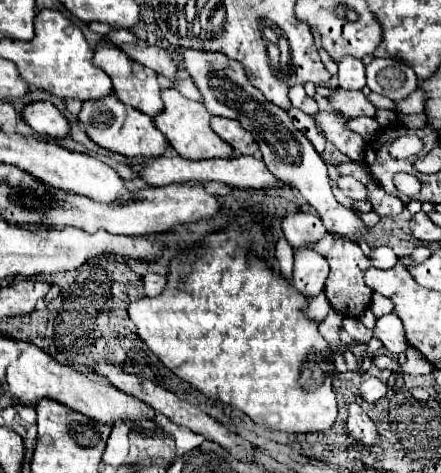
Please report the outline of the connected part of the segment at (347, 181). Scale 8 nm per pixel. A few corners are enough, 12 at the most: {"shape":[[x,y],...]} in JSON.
{"shape":[[340,177],[338,187],[350,199],[366,199],[368,187],[352,177]]}

